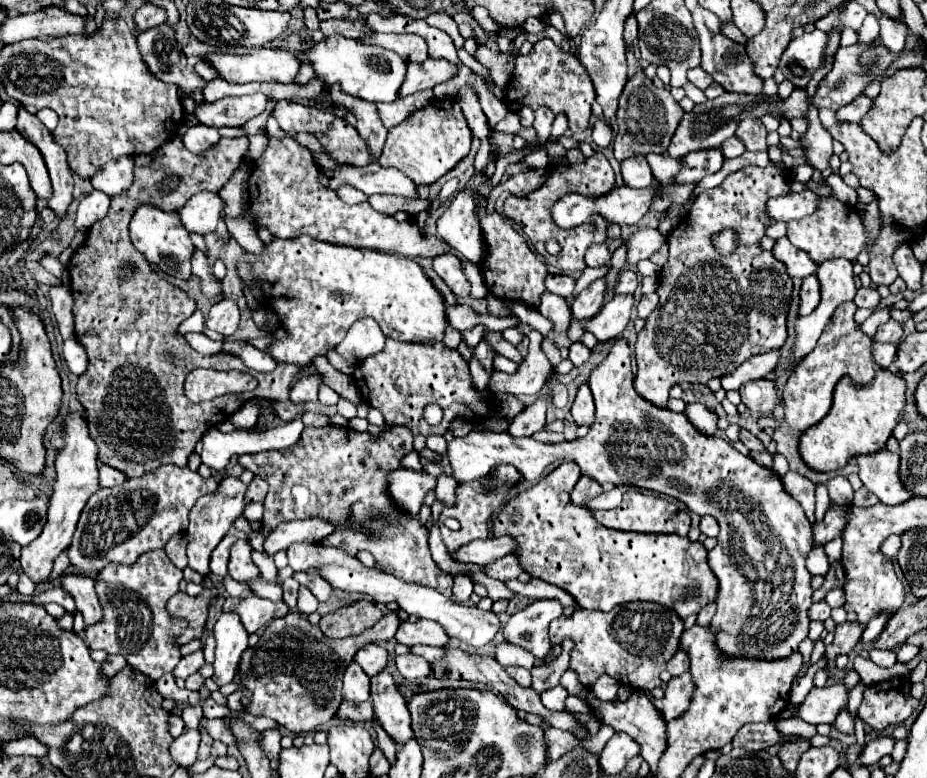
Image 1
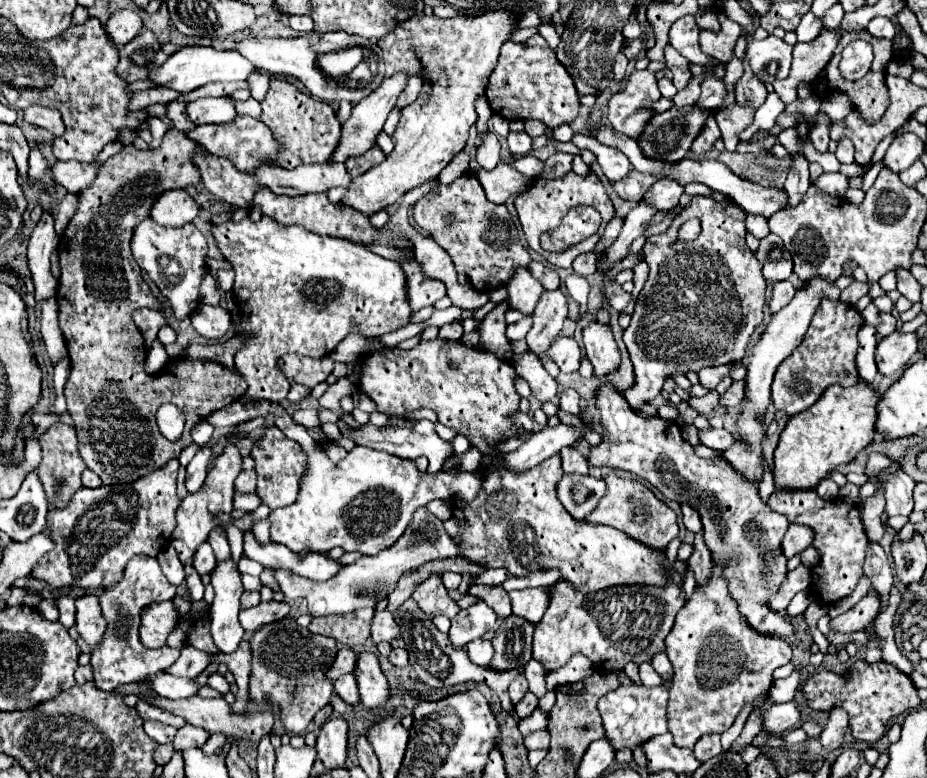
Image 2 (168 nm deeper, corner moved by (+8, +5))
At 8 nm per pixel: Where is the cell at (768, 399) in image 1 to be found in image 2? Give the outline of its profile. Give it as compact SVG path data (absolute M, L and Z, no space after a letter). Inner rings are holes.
M744 380L732 382L732 386L726 390L724 396L720 396L720 402L724 408L734 408L738 404L742 404L744 400Z

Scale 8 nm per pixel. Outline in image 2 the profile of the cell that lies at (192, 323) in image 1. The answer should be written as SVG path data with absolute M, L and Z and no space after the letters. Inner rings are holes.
M156 338L148 350L148 358L146 358L146 370L148 374L158 374L168 362L168 354L166 354L166 348L164 344Z

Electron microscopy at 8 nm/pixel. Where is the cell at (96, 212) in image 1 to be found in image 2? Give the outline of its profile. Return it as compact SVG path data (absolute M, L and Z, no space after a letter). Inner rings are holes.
M66 194L64 200L60 202L58 210L56 210L56 216L54 216L54 220L56 220L56 232L58 232L60 236L64 234L68 222L70 222L72 216L76 214L76 210L78 210L78 196Z

